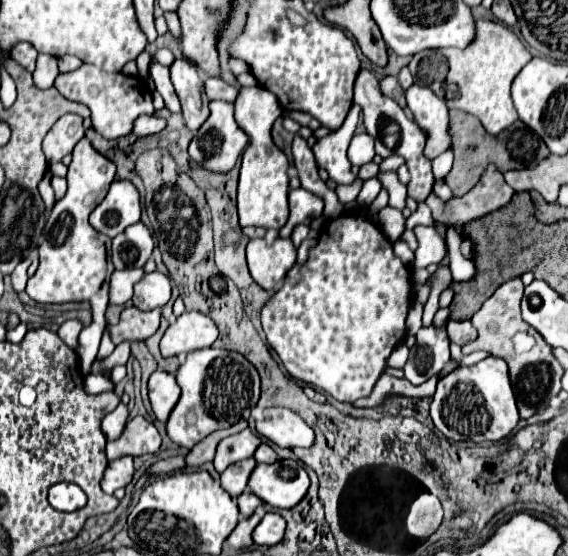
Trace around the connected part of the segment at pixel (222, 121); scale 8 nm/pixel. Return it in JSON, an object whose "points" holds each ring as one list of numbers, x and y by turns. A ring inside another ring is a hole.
{"points":[[213,100,213,102,209,102,209,110,211,110,209,118,197,130,195,138,189,144,189,154,195,162,205,166,207,170,231,170,249,142,247,134,237,126,237,122,233,118,233,106,229,102]]}

